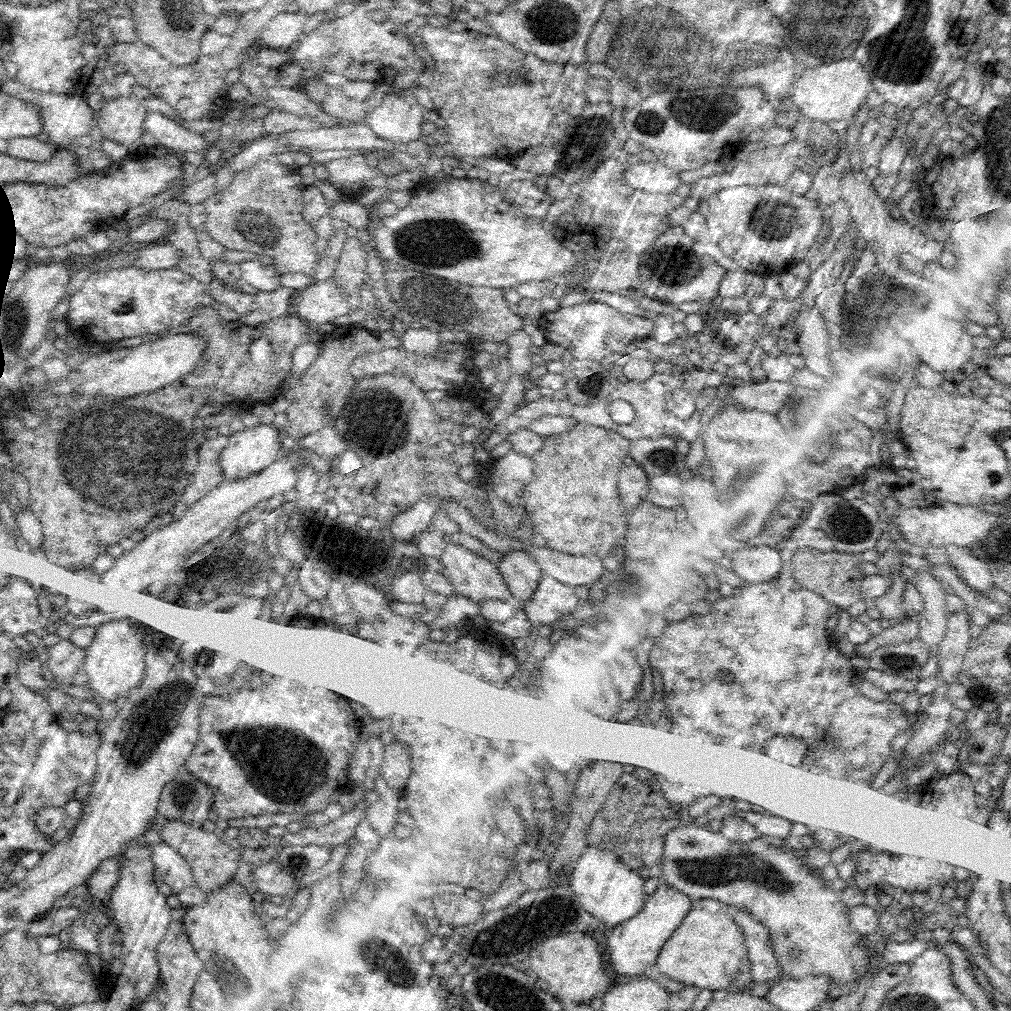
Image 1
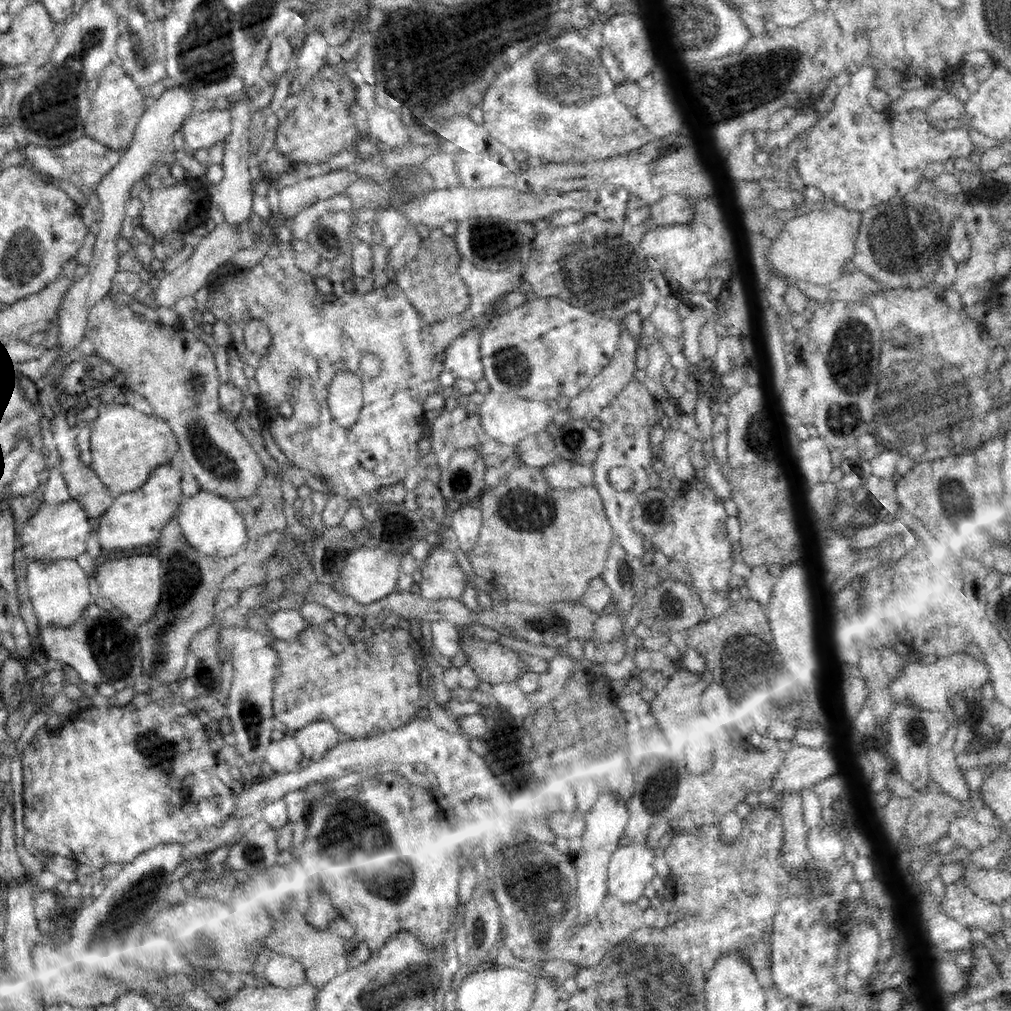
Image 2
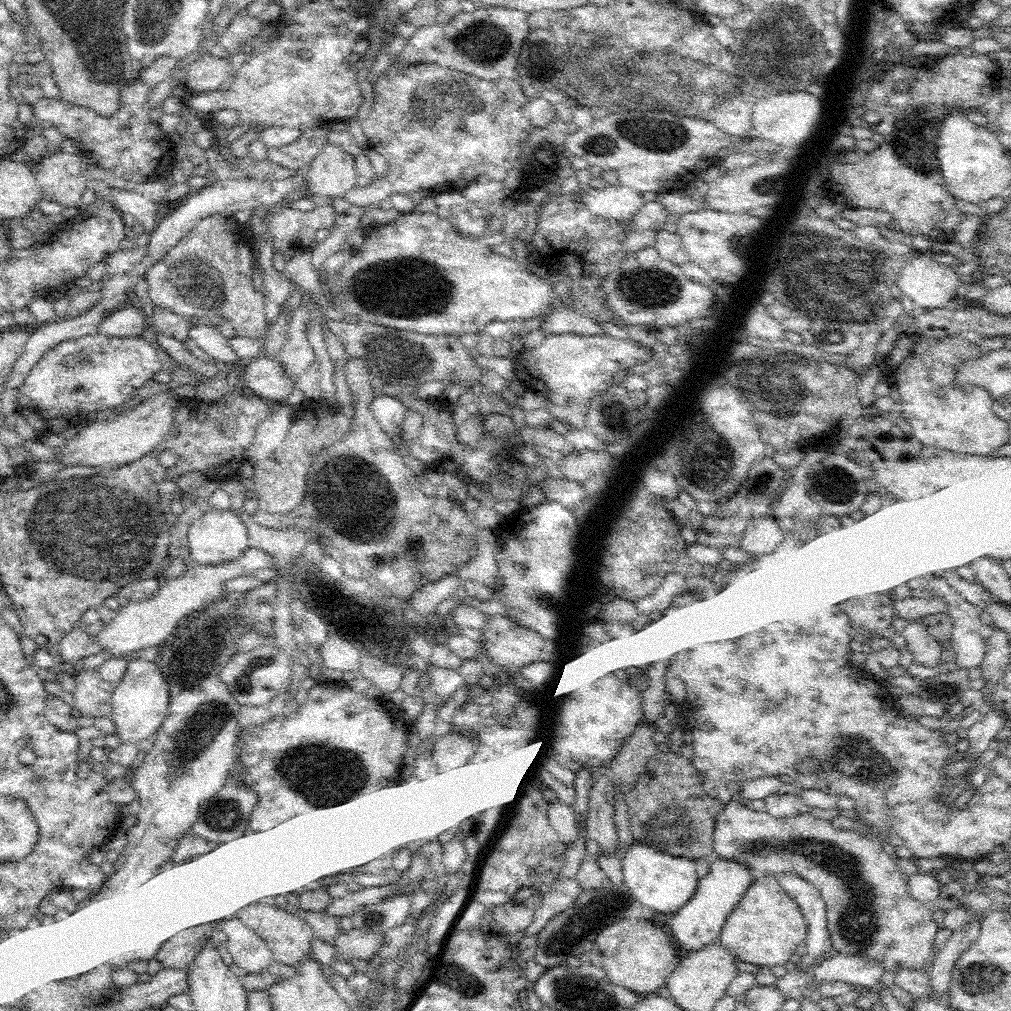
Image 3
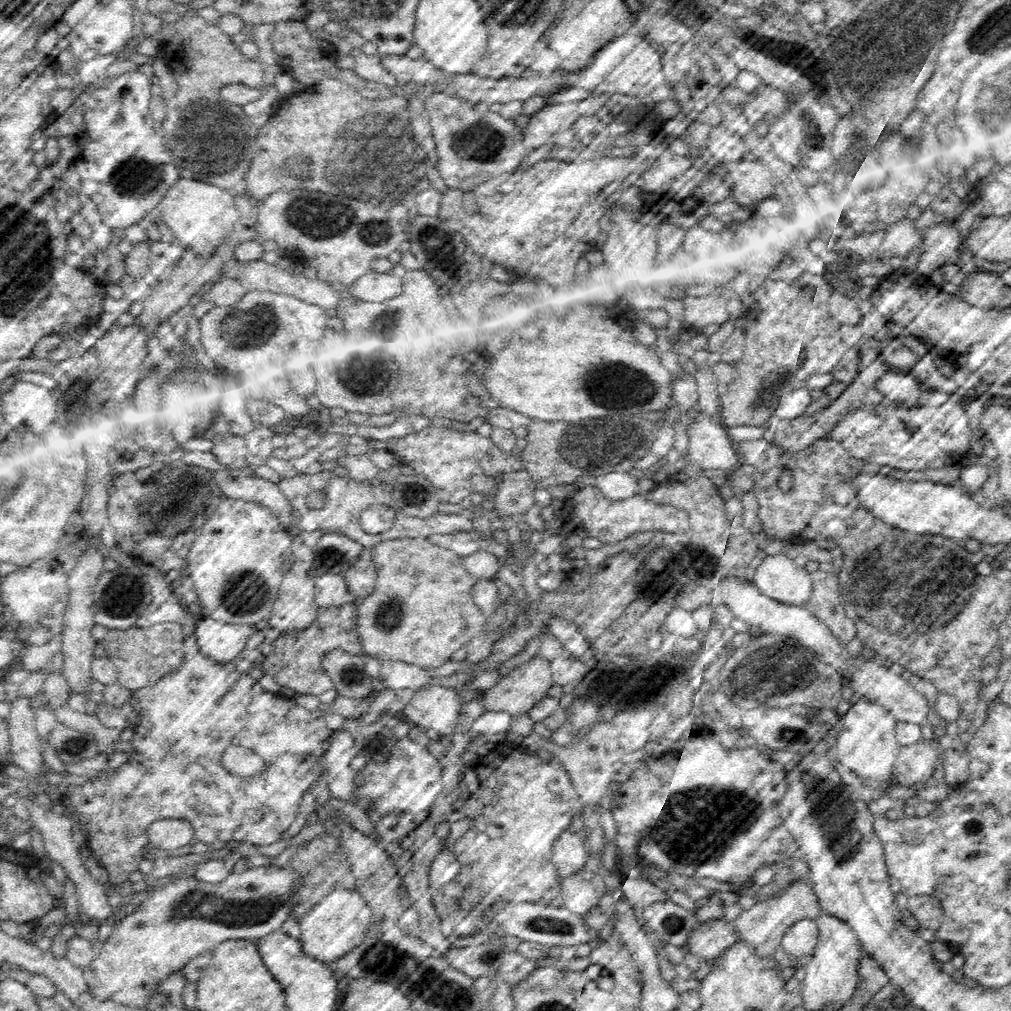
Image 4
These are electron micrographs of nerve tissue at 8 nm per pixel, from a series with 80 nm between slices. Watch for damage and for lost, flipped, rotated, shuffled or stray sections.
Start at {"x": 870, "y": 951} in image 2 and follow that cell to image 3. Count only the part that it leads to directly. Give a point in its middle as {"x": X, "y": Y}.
{"x": 127, "y": 324}

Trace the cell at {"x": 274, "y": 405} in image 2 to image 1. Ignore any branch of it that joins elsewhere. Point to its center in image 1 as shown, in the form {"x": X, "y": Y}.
{"x": 790, "y": 680}

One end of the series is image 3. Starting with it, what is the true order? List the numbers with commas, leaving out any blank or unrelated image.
3, 1, 4, 2

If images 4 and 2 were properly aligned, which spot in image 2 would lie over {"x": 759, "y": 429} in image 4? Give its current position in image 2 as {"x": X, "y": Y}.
{"x": 815, "y": 824}

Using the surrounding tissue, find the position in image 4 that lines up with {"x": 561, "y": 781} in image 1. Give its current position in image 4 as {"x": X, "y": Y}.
{"x": 389, "y": 837}

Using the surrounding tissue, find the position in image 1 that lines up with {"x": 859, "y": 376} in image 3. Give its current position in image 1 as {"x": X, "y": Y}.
{"x": 877, "y": 435}

